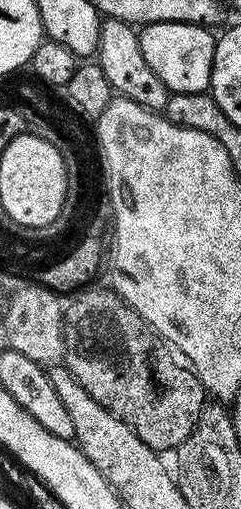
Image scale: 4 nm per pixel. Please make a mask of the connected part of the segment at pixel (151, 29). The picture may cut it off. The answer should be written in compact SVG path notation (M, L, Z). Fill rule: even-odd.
M156 22L140 27L139 33L147 65L151 67L151 72L155 72L155 76L159 76L159 80L163 80L170 92L204 94L209 90L213 57L217 47L212 29L186 22Z

